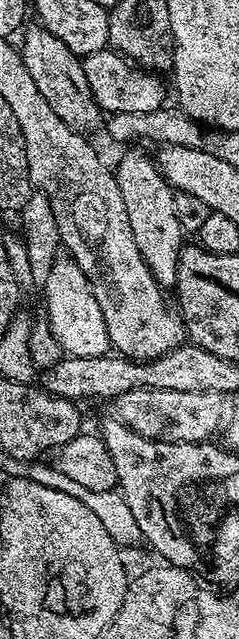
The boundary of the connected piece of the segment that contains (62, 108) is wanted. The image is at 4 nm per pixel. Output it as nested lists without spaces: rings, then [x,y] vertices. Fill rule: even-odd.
[[[35,23],[33,27],[24,28],[21,33],[23,45],[21,52],[23,62],[33,78],[37,91],[45,98],[45,103],[57,111],[57,115],[70,129],[76,133],[91,135],[95,128],[101,125],[101,110],[93,99],[93,91],[89,91],[89,79],[85,79],[85,71],[80,54],[69,51],[65,43],[53,35],[42,25]],[[100,117],[100,121],[99,121]]]

